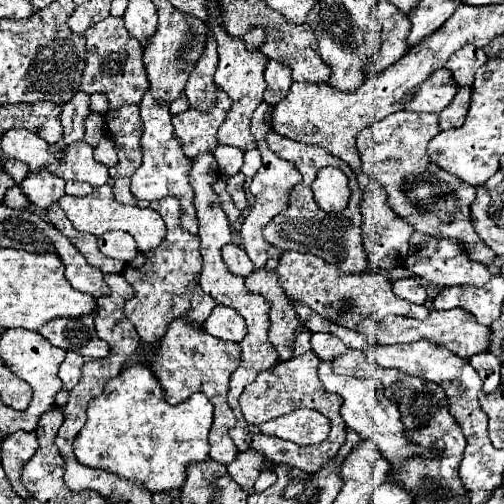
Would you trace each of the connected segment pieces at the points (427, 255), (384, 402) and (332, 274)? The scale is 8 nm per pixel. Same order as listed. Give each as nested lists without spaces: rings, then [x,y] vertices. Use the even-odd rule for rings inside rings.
[[[413,233],[409,239],[409,245],[411,247],[409,247],[405,267],[413,275],[419,275],[425,281],[429,281],[431,285],[437,285],[437,287],[451,287],[451,285],[483,287],[491,279],[491,273],[485,265],[469,259],[465,249],[461,245],[449,241],[449,239],[435,239],[435,237],[427,237],[421,233]]]
[[[321,361],[319,363],[319,379],[323,383],[323,387],[329,393],[339,393],[343,397],[343,405],[341,405],[341,417],[345,421],[345,425],[355,431],[359,437],[360,442],[365,442],[367,439],[375,439],[375,446],[379,447],[380,455],[385,459],[391,461],[393,469],[397,465],[401,465],[405,459],[413,457],[413,455],[423,455],[423,457],[431,457],[431,449],[425,447],[417,447],[413,445],[407,437],[405,437],[405,427],[401,423],[399,417],[399,407],[397,403],[391,403],[385,397],[385,391],[381,385],[375,385],[367,379],[353,379],[353,377],[341,377],[335,375],[331,371],[331,361]],[[361,437],[365,437],[361,441]]]
[[[283,251],[275,271],[279,275],[279,285],[285,289],[291,301],[307,305],[325,319],[347,329],[359,327],[359,323],[367,315],[375,315],[375,319],[383,319],[385,315],[407,315],[419,321],[427,319],[429,315],[429,309],[425,305],[415,305],[405,299],[399,299],[391,289],[391,281],[387,281],[377,271],[347,275],[339,267],[325,263],[315,255],[297,253],[297,251]]]

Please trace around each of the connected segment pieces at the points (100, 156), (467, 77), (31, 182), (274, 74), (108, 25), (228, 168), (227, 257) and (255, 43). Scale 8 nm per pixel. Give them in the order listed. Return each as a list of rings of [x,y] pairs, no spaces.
[[[103,135],[103,139],[99,141],[99,145],[93,149],[93,155],[99,163],[107,165],[107,167],[113,167],[117,165],[117,151],[113,147],[113,141],[109,135]]]
[[[461,47],[459,51],[455,51],[451,55],[451,59],[447,61],[447,69],[453,71],[453,77],[459,85],[463,87],[471,87],[473,85],[473,79],[475,79],[475,73],[477,69],[487,61],[483,49],[477,49],[477,47]]]
[[[41,171],[41,173],[29,173],[21,183],[19,183],[21,191],[25,193],[25,197],[33,203],[33,207],[37,207],[39,211],[49,209],[65,191],[65,181]]]
[[[269,61],[267,69],[265,69],[265,81],[267,81],[265,101],[269,105],[277,105],[279,101],[283,101],[287,97],[287,91],[293,83],[291,81],[291,69],[287,69],[283,63]]]
[[[107,17],[91,25],[85,33],[87,39],[87,67],[81,81],[83,93],[105,93],[109,99],[109,109],[123,107],[127,103],[141,103],[145,91],[149,89],[147,69],[143,65],[143,45],[125,29],[123,17]]]
[[[217,145],[213,157],[219,163],[219,169],[231,177],[235,173],[239,173],[241,165],[243,165],[243,151],[239,151],[237,147],[227,147],[227,145]]]
[[[229,243],[227,247],[223,247],[223,261],[225,265],[229,267],[229,271],[233,275],[241,275],[241,277],[247,277],[253,273],[253,263],[251,259],[247,257],[247,253],[237,247],[235,243]]]
[[[253,29],[253,31],[249,31],[245,37],[243,37],[243,41],[247,43],[247,47],[249,49],[257,49],[261,43],[263,43],[263,39],[265,39],[265,31],[263,29]]]

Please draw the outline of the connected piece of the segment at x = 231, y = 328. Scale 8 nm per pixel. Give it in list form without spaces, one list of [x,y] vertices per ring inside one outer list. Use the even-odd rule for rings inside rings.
[[[217,305],[211,311],[211,315],[205,321],[205,329],[207,333],[217,335],[223,341],[235,341],[235,343],[239,343],[247,333],[245,321],[241,319],[241,315],[235,309],[229,309],[223,305]]]

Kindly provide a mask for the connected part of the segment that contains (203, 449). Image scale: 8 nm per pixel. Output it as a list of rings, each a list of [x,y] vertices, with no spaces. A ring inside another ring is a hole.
[[[131,365],[121,371],[119,377],[111,379],[103,393],[89,401],[87,423],[77,435],[73,447],[75,457],[85,467],[107,469],[125,479],[143,483],[151,493],[181,489],[187,479],[187,467],[191,463],[201,463],[209,455],[209,431],[213,423],[213,405],[203,393],[191,395],[185,403],[169,405],[165,399],[165,391],[161,389],[155,375],[145,365]]]

